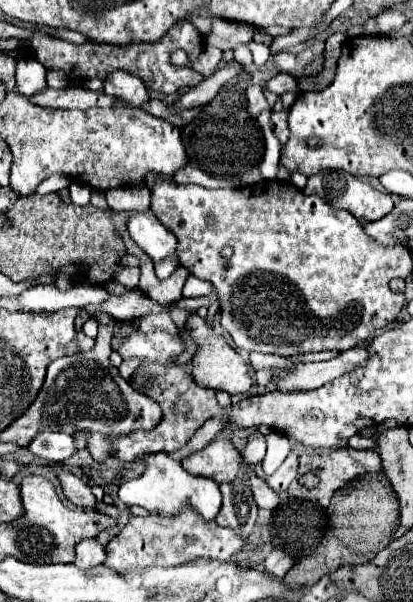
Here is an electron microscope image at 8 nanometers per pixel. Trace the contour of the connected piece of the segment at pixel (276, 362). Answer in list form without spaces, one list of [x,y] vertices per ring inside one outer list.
[[[251,352],[249,364],[259,370],[259,368],[279,368],[281,374],[285,374],[289,368],[295,366],[295,362],[289,362],[287,358],[273,356],[273,354],[261,354],[261,352]]]

